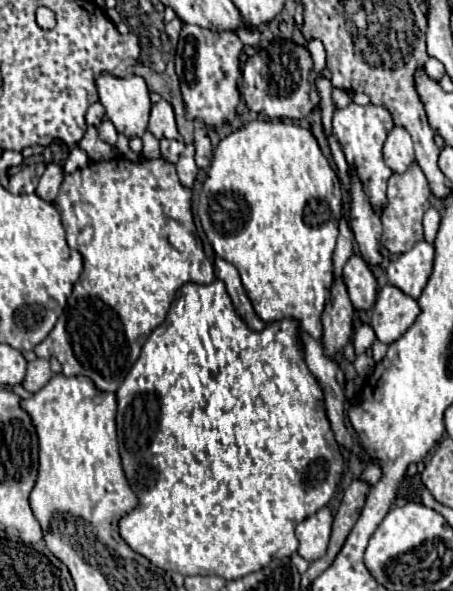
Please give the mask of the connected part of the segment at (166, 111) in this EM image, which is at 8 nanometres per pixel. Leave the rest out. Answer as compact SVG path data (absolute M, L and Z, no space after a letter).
M160 100L158 104L152 104L152 112L150 112L150 124L148 130L154 134L154 138L162 140L162 138L180 138L178 130L176 130L176 122L174 122L174 112L170 102Z

